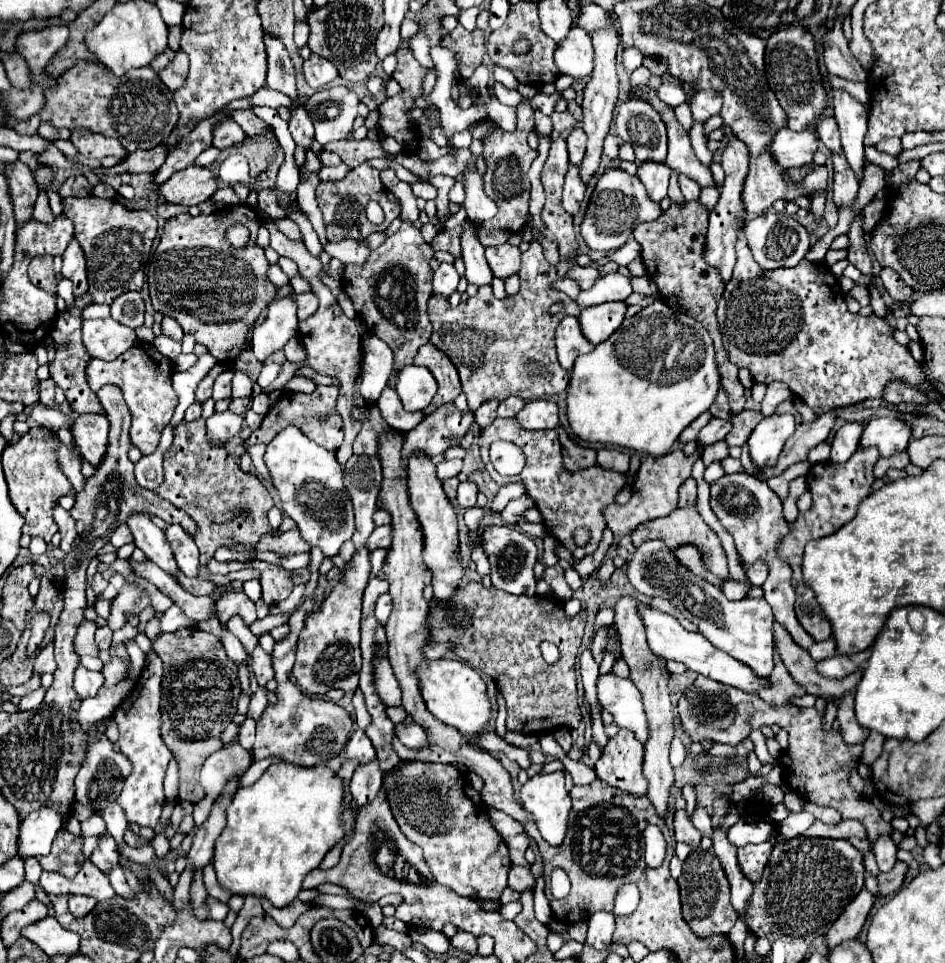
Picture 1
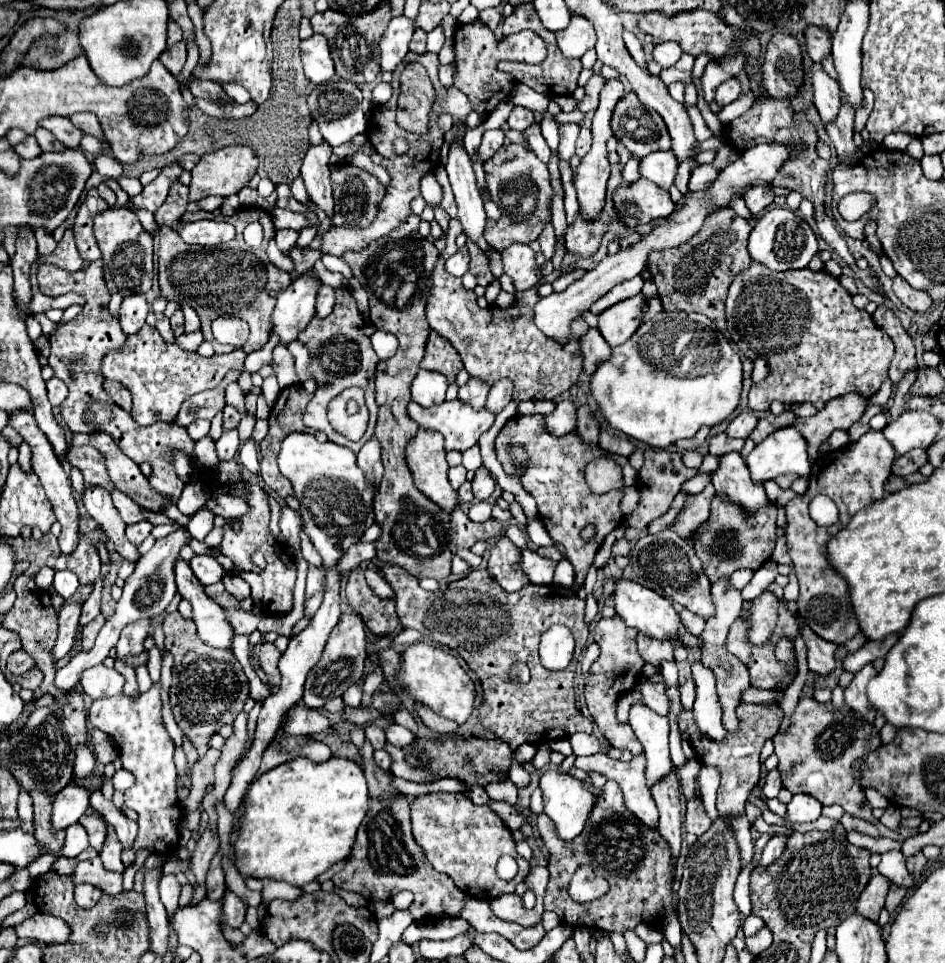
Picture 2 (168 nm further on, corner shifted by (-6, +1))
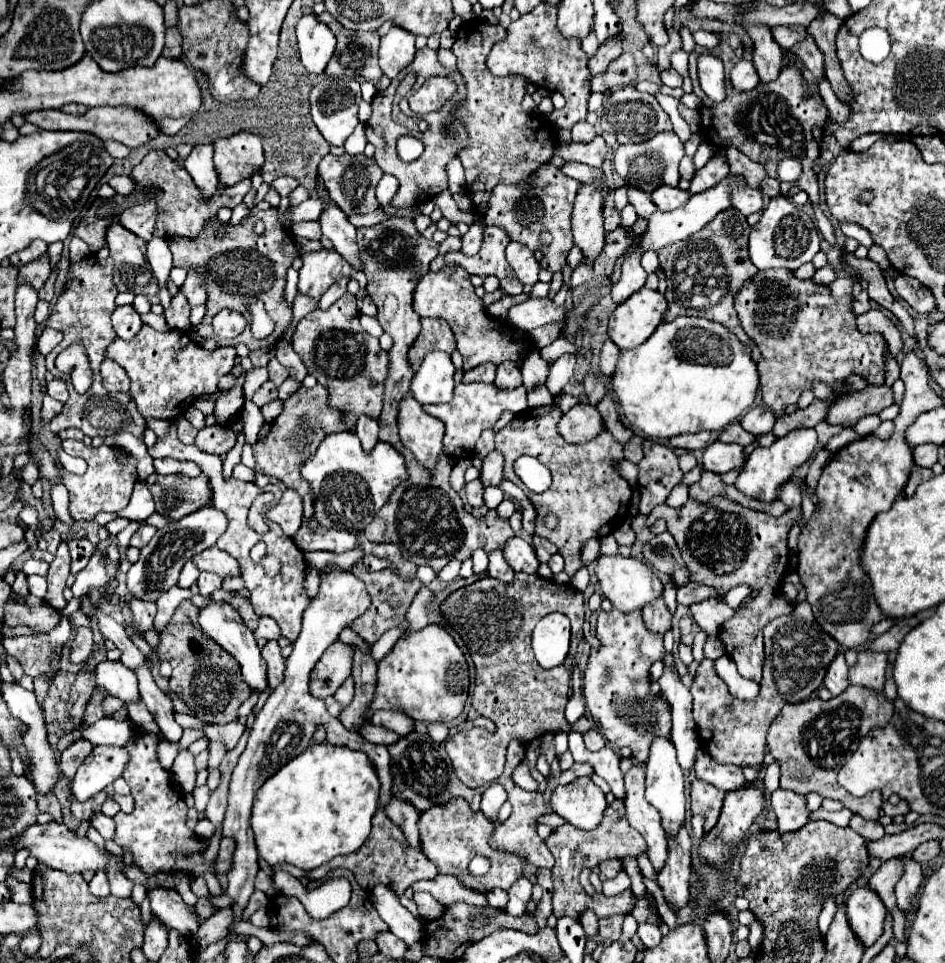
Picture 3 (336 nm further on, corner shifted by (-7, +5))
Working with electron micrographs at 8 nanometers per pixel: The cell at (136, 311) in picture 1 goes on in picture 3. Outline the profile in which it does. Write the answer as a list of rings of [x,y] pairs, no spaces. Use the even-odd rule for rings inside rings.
[[[133,304],[127,306],[117,306],[113,312],[113,328],[119,338],[133,338],[139,328],[143,326],[139,312],[135,310]]]

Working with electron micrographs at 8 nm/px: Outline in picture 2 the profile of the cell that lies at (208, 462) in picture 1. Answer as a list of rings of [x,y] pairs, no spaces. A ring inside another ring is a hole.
[[[102,260],[90,262],[86,270],[78,272],[66,272],[58,266],[52,264],[40,264],[38,270],[38,284],[40,290],[48,296],[60,296],[64,292],[78,292],[86,298],[86,304],[82,312],[66,322],[60,324],[48,338],[52,344],[52,352],[48,356],[48,364],[52,366],[54,374],[66,382],[70,394],[62,402],[62,420],[70,432],[80,432],[80,434],[94,434],[94,432],[106,432],[108,436],[114,438],[114,442],[122,448],[122,452],[132,458],[136,464],[150,462],[152,464],[152,476],[150,484],[154,490],[164,494],[170,502],[178,502],[178,496],[182,494],[184,482],[176,476],[174,472],[174,462],[172,462],[172,452],[170,446],[184,450],[188,456],[194,450],[194,440],[188,436],[186,428],[180,428],[176,424],[168,422],[156,422],[150,426],[138,426],[134,418],[122,410],[118,404],[114,404],[110,398],[104,400],[104,390],[102,390],[102,372],[100,372],[100,362],[104,354],[110,348],[120,348],[126,340],[126,334],[122,332],[120,324],[116,318],[110,316],[108,312],[108,302],[110,302],[110,292],[106,290],[104,282],[104,270],[102,270]],[[70,372],[76,372],[76,378],[70,378]]]

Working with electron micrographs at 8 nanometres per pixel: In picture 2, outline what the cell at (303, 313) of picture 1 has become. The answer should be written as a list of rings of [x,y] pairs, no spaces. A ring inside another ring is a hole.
[[[322,286],[320,292],[318,292],[318,300],[316,300],[316,316],[326,318],[334,308],[334,300],[336,300],[334,288],[332,286]]]

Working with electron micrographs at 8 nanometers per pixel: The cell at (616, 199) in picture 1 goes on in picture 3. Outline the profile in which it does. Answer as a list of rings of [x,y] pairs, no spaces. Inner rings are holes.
[[[659,186],[655,188],[655,192],[651,194],[651,200],[653,204],[659,208],[659,210],[677,210],[679,206],[683,206],[687,202],[691,194],[685,192],[685,190],[679,190],[679,188],[671,188],[671,186]]]

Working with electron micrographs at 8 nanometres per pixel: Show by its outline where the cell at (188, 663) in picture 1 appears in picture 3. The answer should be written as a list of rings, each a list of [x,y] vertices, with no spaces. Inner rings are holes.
[[[191,600],[179,604],[171,622],[161,632],[159,658],[171,662],[171,690],[195,712],[195,718],[209,724],[227,724],[237,720],[237,710],[251,696],[251,688],[243,680],[235,658],[199,630],[197,614],[199,608]]]

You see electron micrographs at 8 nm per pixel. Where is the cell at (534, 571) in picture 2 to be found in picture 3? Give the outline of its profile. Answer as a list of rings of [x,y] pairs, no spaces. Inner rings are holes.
[[[519,536],[509,538],[509,540],[507,540],[507,546],[503,548],[503,554],[505,554],[509,566],[511,566],[515,572],[537,574],[541,562],[537,560],[537,554],[535,554],[533,546],[527,544],[523,538],[519,538]]]

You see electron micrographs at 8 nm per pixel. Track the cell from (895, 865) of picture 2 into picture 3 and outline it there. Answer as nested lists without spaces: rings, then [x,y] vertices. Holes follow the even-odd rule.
[[[903,856],[901,862],[903,862],[905,872],[895,886],[895,894],[897,894],[897,906],[903,912],[907,912],[913,906],[913,898],[923,882],[923,874],[921,874],[921,866],[911,856]]]

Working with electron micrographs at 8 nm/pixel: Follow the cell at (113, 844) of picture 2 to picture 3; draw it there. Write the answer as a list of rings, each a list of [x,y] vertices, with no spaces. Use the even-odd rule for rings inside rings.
[[[97,814],[95,820],[91,820],[91,826],[95,826],[95,830],[109,842],[115,838],[115,822],[111,818],[107,818],[105,814]]]

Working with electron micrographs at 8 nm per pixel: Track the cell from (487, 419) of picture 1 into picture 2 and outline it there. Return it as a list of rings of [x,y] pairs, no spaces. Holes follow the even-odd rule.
[[[508,380],[494,382],[486,400],[486,408],[492,412],[500,412],[512,400],[512,390],[514,390],[514,384],[510,384]]]

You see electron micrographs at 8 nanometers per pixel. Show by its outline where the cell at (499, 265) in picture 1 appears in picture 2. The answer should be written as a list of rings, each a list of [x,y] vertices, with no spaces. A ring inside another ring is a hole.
[[[522,244],[508,246],[506,250],[502,250],[502,262],[504,262],[504,272],[514,280],[518,292],[534,288],[542,278],[530,246]]]

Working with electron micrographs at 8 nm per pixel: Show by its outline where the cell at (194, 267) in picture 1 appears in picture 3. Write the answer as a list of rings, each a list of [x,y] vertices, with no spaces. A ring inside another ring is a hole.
[[[275,208],[259,210],[257,214],[249,214],[239,224],[221,222],[217,218],[211,218],[211,222],[205,224],[205,230],[195,240],[171,238],[169,248],[173,252],[173,266],[185,268],[185,270],[195,270],[207,280],[207,314],[205,314],[203,322],[197,326],[197,332],[201,338],[213,338],[219,346],[245,344],[249,350],[255,350],[261,346],[275,346],[275,342],[283,336],[287,324],[293,318],[291,308],[285,304],[283,290],[285,290],[285,272],[291,266],[293,258],[297,256],[293,236],[287,230],[283,230],[281,226],[277,226],[277,210]],[[257,218],[261,218],[265,222],[263,236],[253,234],[253,224]],[[219,228],[227,230],[223,238],[219,238],[215,234]],[[255,300],[261,300],[265,304],[269,318],[275,322],[275,330],[269,338],[255,340],[251,330],[245,330],[235,340],[219,340],[213,334],[211,318],[215,316],[215,312],[219,312],[221,308],[233,308],[233,310],[239,310],[241,314],[249,314],[247,306],[253,304]]]

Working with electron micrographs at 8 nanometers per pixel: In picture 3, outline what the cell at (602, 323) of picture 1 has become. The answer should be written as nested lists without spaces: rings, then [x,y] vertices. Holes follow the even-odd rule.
[[[641,288],[609,316],[609,338],[621,350],[635,348],[651,336],[655,326],[663,322],[663,312],[665,298],[657,290]]]

